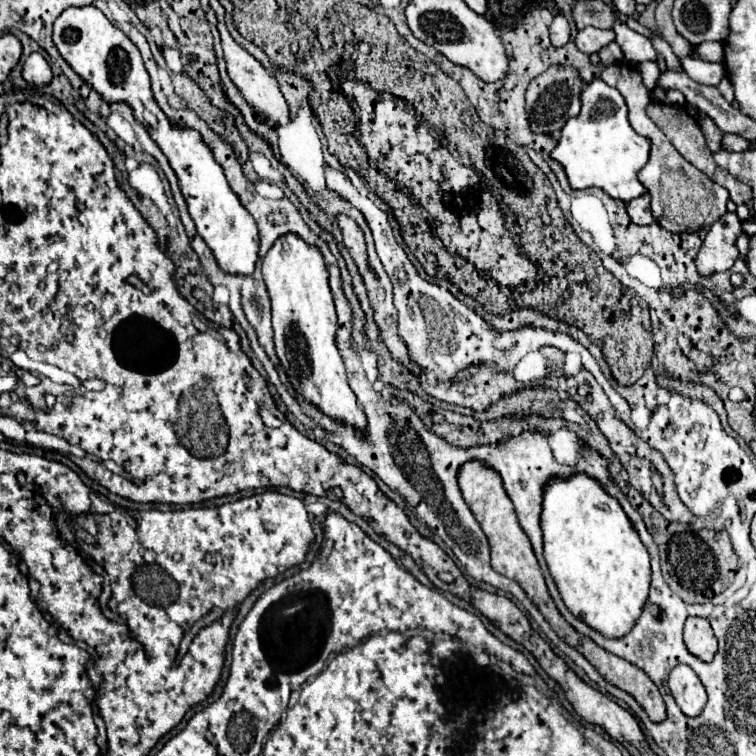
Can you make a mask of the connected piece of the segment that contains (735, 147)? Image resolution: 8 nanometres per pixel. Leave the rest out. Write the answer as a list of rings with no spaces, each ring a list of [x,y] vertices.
[[[724,134],[722,138],[722,148],[726,152],[742,152],[742,150],[748,150],[750,148],[750,142],[746,142],[742,136],[738,134]]]

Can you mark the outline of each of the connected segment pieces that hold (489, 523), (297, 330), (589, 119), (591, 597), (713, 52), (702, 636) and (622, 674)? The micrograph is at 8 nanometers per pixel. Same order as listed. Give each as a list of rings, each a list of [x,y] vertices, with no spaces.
[[[466,462],[462,468],[460,468],[460,474],[458,474],[458,484],[460,484],[460,490],[462,490],[462,496],[464,500],[468,502],[472,514],[476,516],[476,520],[480,522],[484,534],[488,536],[488,542],[490,542],[490,552],[492,552],[492,568],[510,578],[510,580],[516,580],[522,590],[528,594],[528,598],[536,604],[536,608],[542,612],[542,616],[546,618],[546,622],[552,626],[552,630],[572,648],[576,648],[578,652],[582,652],[582,636],[562,618],[562,614],[558,612],[554,600],[550,598],[548,590],[546,590],[546,584],[544,584],[544,576],[540,572],[540,566],[536,562],[536,556],[532,552],[532,546],[530,546],[530,540],[526,536],[526,532],[522,530],[522,526],[518,524],[518,518],[516,518],[516,512],[514,512],[514,504],[512,500],[508,498],[504,486],[502,486],[502,478],[492,472],[490,468],[486,468],[484,464],[480,462]]]
[[[282,236],[264,256],[262,272],[272,300],[274,348],[290,384],[322,414],[338,424],[352,426],[364,438],[368,420],[364,410],[356,404],[356,396],[346,380],[342,356],[334,344],[336,310],[322,254],[298,236]]]
[[[594,80],[584,88],[580,98],[582,110],[576,118],[570,118],[564,124],[558,146],[552,150],[552,158],[562,164],[574,190],[596,186],[610,198],[622,202],[642,196],[646,188],[638,182],[636,174],[648,162],[650,140],[636,134],[630,126],[622,94],[602,80]]]
[[[576,474],[568,480],[556,478],[544,488],[540,526],[544,532],[544,558],[566,608],[606,638],[626,636],[638,622],[648,600],[650,558],[618,500],[608,496],[590,476]]]
[[[704,42],[698,46],[698,52],[708,62],[722,62],[724,60],[724,48],[720,42]]]
[[[688,618],[684,626],[684,644],[690,654],[702,662],[712,662],[718,652],[716,636],[704,618]]]
[[[600,648],[600,668],[598,672],[602,678],[616,688],[628,692],[650,716],[652,722],[662,722],[666,720],[666,706],[664,700],[658,692],[658,688],[652,684],[652,680],[640,672],[634,664],[628,664],[626,660],[612,656],[610,652],[604,652]]]

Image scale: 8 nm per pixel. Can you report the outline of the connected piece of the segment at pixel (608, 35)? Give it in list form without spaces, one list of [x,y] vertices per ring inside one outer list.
[[[586,26],[584,30],[578,32],[578,36],[574,38],[574,44],[580,52],[594,54],[594,52],[600,52],[600,48],[604,48],[612,40],[614,40],[614,30],[600,30],[594,26]]]

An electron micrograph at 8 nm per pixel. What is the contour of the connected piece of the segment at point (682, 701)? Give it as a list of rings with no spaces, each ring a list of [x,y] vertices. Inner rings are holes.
[[[676,666],[672,672],[670,672],[670,678],[668,678],[668,686],[670,686],[670,692],[676,700],[676,704],[680,706],[680,710],[694,718],[698,716],[704,706],[706,706],[706,688],[702,686],[700,678],[694,674],[694,670],[690,666]]]

